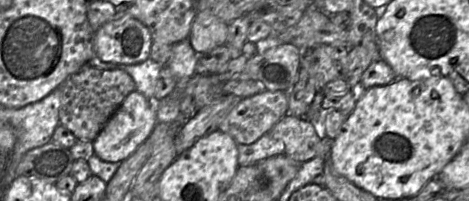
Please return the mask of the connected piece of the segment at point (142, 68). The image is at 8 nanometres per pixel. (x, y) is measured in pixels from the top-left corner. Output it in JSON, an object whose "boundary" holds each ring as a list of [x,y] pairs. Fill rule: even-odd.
{"boundary":[[[94,56],[87,64],[97,69],[125,71],[134,80],[136,90],[148,99],[154,98],[157,80],[162,69],[162,66],[151,58],[141,63],[127,65],[103,62],[97,56]]]}

